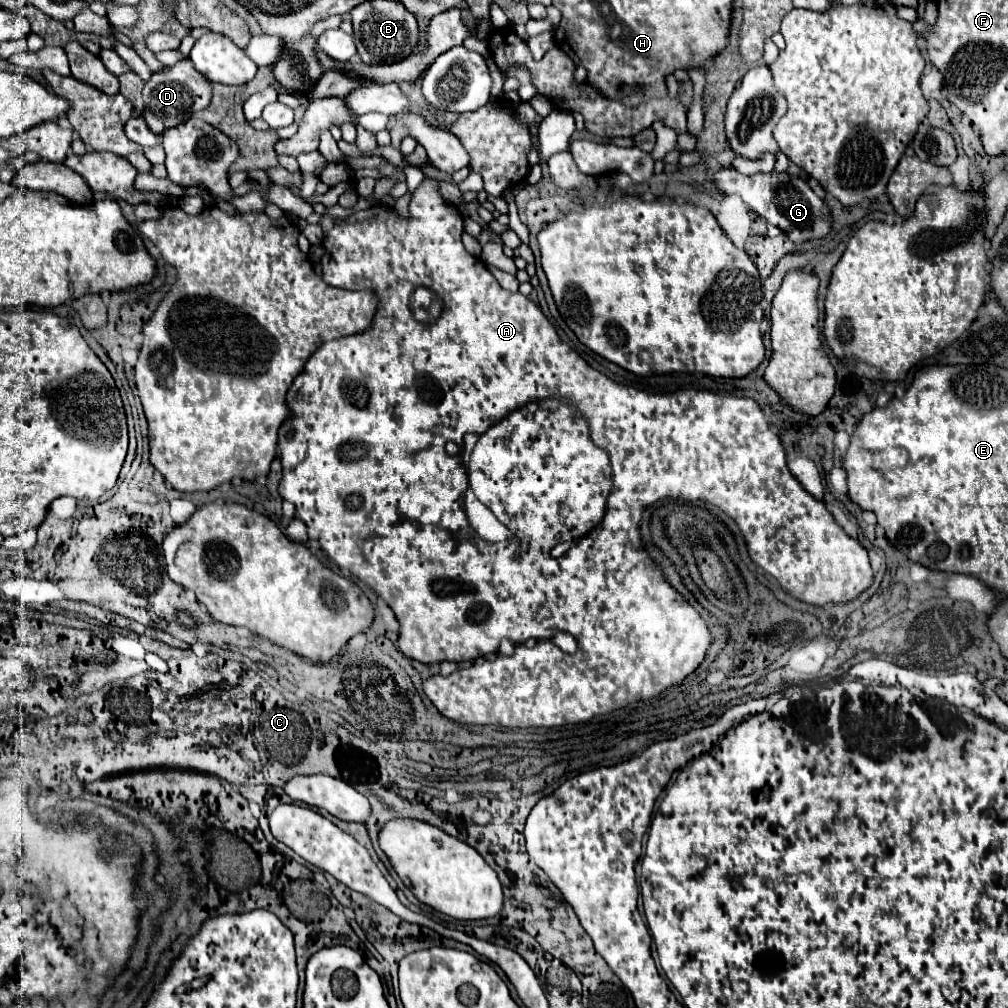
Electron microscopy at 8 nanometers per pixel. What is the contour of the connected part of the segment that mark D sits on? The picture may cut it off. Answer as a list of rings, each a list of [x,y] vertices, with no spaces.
[[[185,59],[185,61],[175,63],[173,67],[165,67],[165,69],[153,73],[151,79],[145,83],[143,119],[145,119],[147,127],[161,139],[163,131],[185,123],[197,111],[205,109],[205,105],[209,105],[209,101],[211,101],[211,83],[201,73],[195,71],[195,67],[191,65],[189,59]]]

